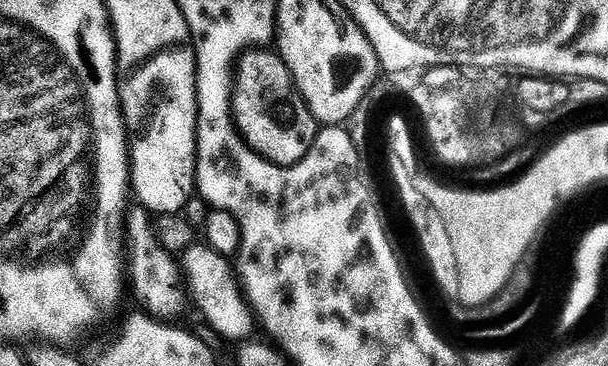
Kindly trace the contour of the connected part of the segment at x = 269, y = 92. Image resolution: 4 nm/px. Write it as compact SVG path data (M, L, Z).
M290 69L268 71L268 79L234 79L234 82L240 86L240 99L230 99L230 111L240 134L244 136L245 143L263 159L276 163L279 167L292 167L302 161L302 157L314 145L318 124L300 95Z

